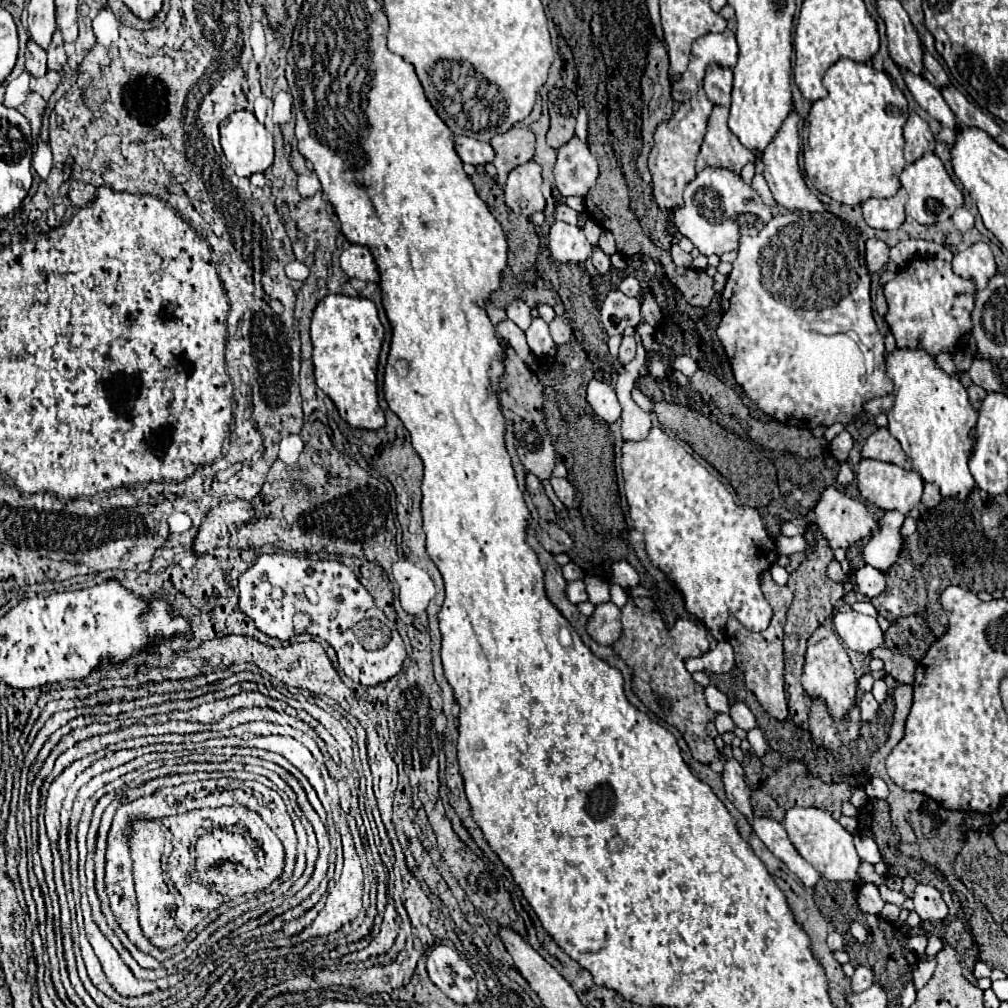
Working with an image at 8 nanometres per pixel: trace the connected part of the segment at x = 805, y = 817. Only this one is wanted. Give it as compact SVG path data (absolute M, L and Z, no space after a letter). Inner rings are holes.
M793 807L785 813L785 821L783 821L791 843L795 845L795 849L801 853L801 857L805 861L809 861L825 879L829 881L853 881L857 885L865 885L859 877L859 865L861 859L855 851L853 845L853 837L851 833L847 833L839 821L835 821L827 811L817 809L817 807Z

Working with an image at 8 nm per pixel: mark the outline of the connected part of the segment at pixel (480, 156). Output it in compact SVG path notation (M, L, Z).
M453 135L453 141L455 141L455 151L463 163L485 165L485 163L491 163L495 157L493 147L485 141L479 141L473 137L457 137L457 135Z

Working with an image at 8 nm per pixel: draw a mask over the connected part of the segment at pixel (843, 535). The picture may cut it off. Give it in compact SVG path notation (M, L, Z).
M829 487L817 503L817 525L831 549L847 549L855 541L869 537L877 525L861 501Z

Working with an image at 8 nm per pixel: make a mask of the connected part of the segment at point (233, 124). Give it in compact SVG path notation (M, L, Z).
M235 111L221 123L221 149L239 177L251 177L253 173L263 173L273 163L273 137L267 133L253 113Z

